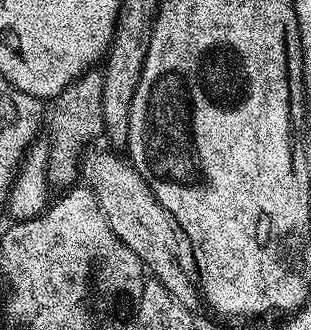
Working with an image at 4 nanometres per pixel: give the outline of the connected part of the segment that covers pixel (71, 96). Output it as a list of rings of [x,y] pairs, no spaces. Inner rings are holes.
[[[92,69],[80,79],[75,79],[60,95],[50,100],[51,137],[49,136],[47,175],[52,188],[70,189],[76,186],[81,175],[81,160],[84,151],[98,140],[95,139],[98,135],[104,134],[103,114],[101,113],[102,92],[103,71]]]

